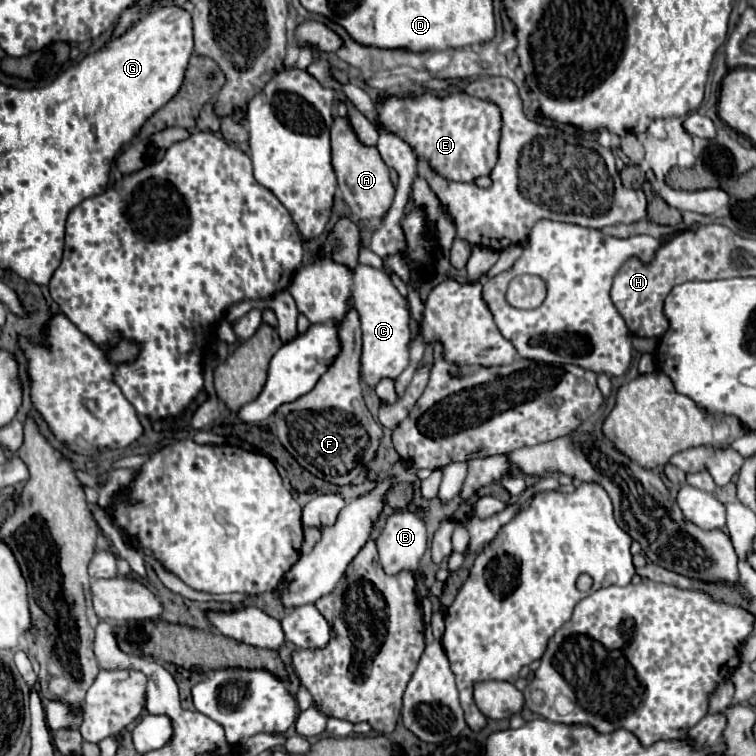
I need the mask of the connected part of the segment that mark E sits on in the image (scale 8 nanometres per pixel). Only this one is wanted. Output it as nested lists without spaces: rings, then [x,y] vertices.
[[[453,90],[445,96],[385,96],[375,102],[377,124],[391,134],[405,130],[403,142],[411,146],[417,158],[425,160],[437,174],[451,182],[473,184],[479,176],[489,176],[497,164],[497,146],[501,140],[501,110],[497,104],[473,98],[463,90]]]

